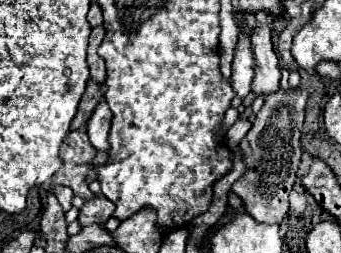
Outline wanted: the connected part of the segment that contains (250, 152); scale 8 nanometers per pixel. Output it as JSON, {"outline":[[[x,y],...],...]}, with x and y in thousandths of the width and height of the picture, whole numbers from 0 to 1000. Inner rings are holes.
{"outline":[[[818,352],[795,368],[760,431],[742,502],[707,549],[724,684],[701,715],[689,715],[683,763],[713,787],[718,834],[760,881],[824,889],[848,842],[848,763],[859,747],[865,684],[883,644],[883,518],[894,462],[889,399],[900,399],[900,368],[889,368],[883,352]]]}

